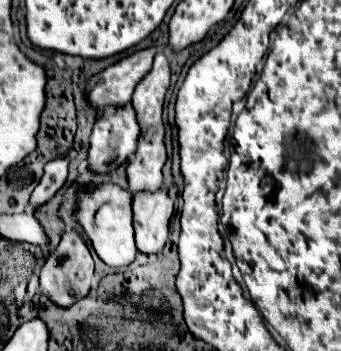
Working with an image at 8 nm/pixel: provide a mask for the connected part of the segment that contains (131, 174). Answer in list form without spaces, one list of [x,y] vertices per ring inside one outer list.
[[[164,54],[154,56],[152,72],[136,84],[132,94],[132,106],[136,112],[136,120],[140,120],[140,140],[134,154],[134,160],[126,162],[126,178],[128,178],[128,190],[130,194],[140,192],[156,192],[162,186],[162,166],[166,162],[166,146],[164,146],[164,126],[162,126],[162,104],[164,94],[170,86],[170,64]]]

